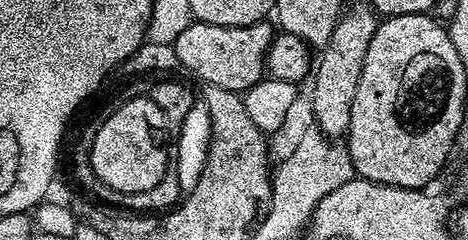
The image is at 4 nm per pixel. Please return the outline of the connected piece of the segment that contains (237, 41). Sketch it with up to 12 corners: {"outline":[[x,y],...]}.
{"outline":[[191,22],[181,70],[244,93],[264,78],[275,28]]}

